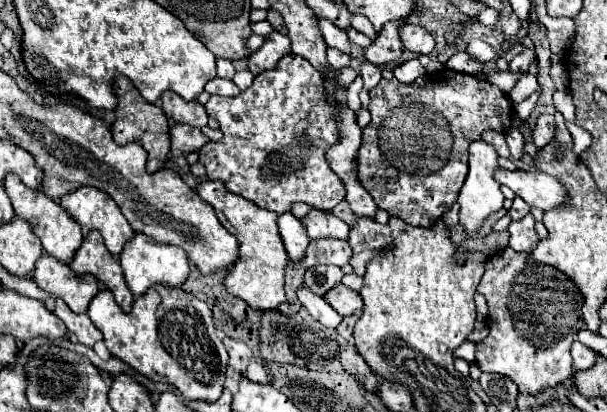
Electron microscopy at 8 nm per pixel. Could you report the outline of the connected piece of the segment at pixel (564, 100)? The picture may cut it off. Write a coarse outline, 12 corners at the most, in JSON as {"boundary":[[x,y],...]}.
{"boundary":[[567,90],[553,94],[555,108],[565,120],[575,118],[575,106]]}

